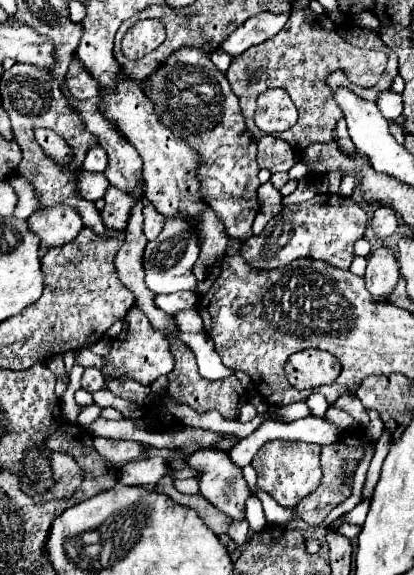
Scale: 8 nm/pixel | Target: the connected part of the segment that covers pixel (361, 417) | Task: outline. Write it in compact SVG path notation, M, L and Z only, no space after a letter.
M340 396L332 406L348 412L360 426L368 424L368 412L366 412L366 408L360 404L360 400L356 396Z

